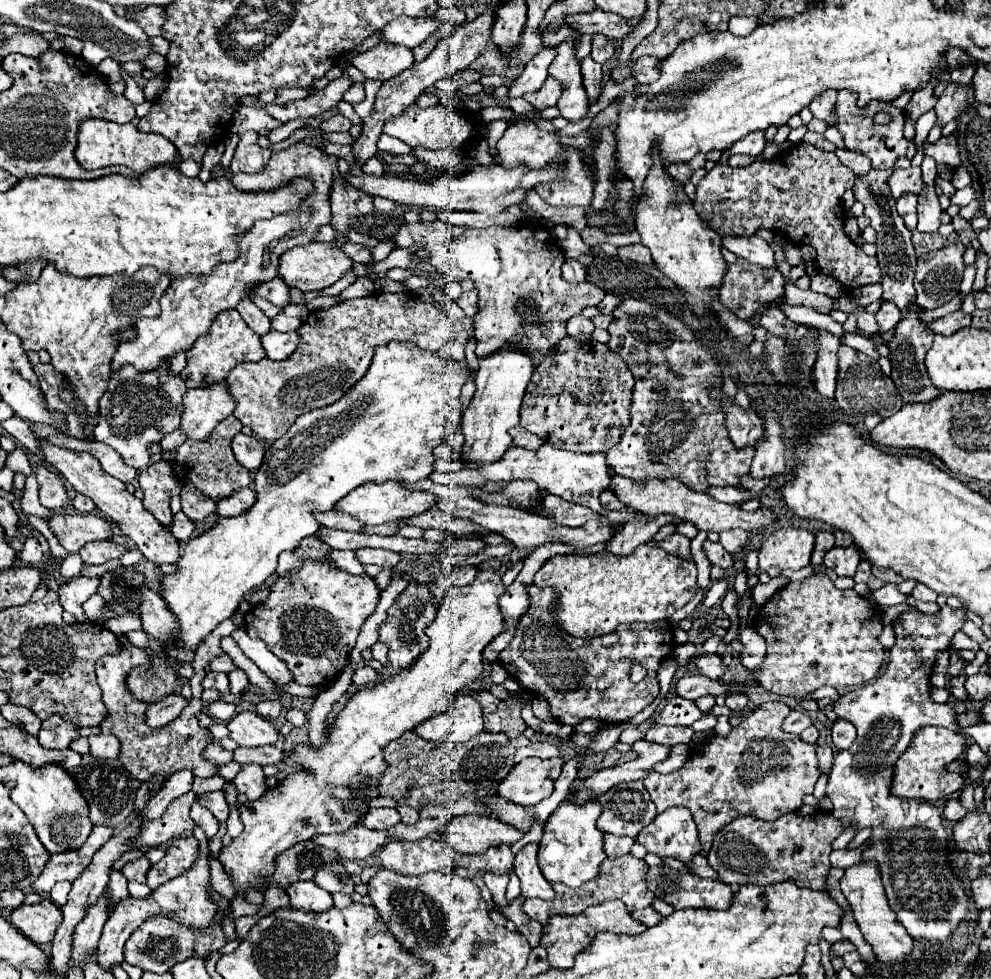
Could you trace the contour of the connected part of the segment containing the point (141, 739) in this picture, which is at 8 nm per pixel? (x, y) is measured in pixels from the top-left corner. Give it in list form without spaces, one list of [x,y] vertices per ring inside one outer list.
[[[232,619],[223,621],[205,640],[195,652],[195,660],[192,663],[194,668],[193,675],[193,697],[191,703],[181,711],[181,715],[177,719],[173,719],[171,723],[167,723],[165,727],[159,729],[151,729],[145,723],[145,711],[149,705],[145,703],[137,703],[133,699],[133,695],[129,695],[129,687],[125,687],[125,679],[129,677],[129,671],[133,671],[133,667],[151,667],[151,657],[145,649],[137,649],[131,643],[127,643],[127,639],[119,639],[121,643],[121,651],[115,655],[105,655],[95,663],[95,673],[97,673],[97,683],[103,691],[103,703],[107,707],[107,717],[105,721],[99,725],[101,733],[111,733],[119,739],[121,743],[121,755],[119,761],[123,763],[123,767],[139,781],[147,781],[149,785],[153,785],[153,793],[161,787],[161,781],[165,779],[165,775],[173,775],[179,769],[191,769],[197,777],[215,777],[217,775],[217,765],[205,761],[205,757],[201,755],[201,749],[205,749],[209,745],[209,741],[213,741],[213,733],[205,727],[199,725],[197,715],[203,705],[201,705],[201,679],[205,675],[205,667],[217,656],[225,653],[220,647],[222,637],[231,635],[237,629]]]

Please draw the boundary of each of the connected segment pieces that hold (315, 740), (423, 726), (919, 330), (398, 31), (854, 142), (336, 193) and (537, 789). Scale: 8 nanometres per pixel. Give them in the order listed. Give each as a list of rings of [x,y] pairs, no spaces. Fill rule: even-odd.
[[[349,663],[343,673],[331,683],[331,687],[317,695],[311,711],[309,711],[309,741],[313,747],[323,747],[327,737],[327,715],[331,711],[331,705],[349,689],[351,675],[353,675],[353,663]]]
[[[459,695],[449,711],[429,717],[415,727],[417,735],[437,743],[465,743],[483,729],[483,711],[471,695]]]
[[[917,307],[917,311],[913,311],[913,315],[901,315],[901,323],[897,323],[897,327],[893,329],[893,337],[889,341],[889,349],[891,349],[891,379],[901,395],[901,399],[905,403],[915,403],[915,401],[931,401],[933,397],[937,397],[941,391],[937,387],[933,387],[933,383],[927,377],[927,369],[925,369],[925,353],[931,347],[933,341],[933,333],[929,329],[929,323],[921,321],[921,307]]]
[[[407,15],[393,19],[387,23],[381,33],[383,41],[405,45],[409,49],[421,45],[425,39],[429,39],[437,29],[441,27],[441,21],[437,17],[417,17],[409,19]]]
[[[839,91],[837,93],[837,103],[835,103],[835,127],[843,135],[843,141],[847,147],[855,151],[863,151],[871,159],[873,169],[889,169],[899,157],[913,159],[917,153],[917,145],[913,139],[907,139],[903,135],[903,125],[905,125],[905,113],[903,109],[895,107],[893,103],[871,103],[869,107],[857,107],[857,97],[853,91]],[[883,109],[883,111],[893,111],[893,121],[889,125],[875,125],[873,115]]]
[[[339,175],[335,177],[331,187],[331,211],[331,225],[337,229],[341,245],[345,243],[345,233],[351,229],[355,217],[373,213],[373,199],[369,199],[369,195],[365,195],[363,191],[345,187],[345,175]]]
[[[529,757],[513,767],[513,771],[501,781],[499,795],[523,807],[533,807],[541,799],[553,793],[553,783],[561,775],[561,757],[539,759]]]

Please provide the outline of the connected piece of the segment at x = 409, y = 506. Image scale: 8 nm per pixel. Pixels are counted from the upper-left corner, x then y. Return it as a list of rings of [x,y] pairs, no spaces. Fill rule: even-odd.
[[[391,479],[385,483],[363,483],[361,487],[353,489],[349,495],[345,495],[341,499],[341,503],[335,505],[337,511],[349,513],[367,525],[381,525],[381,523],[387,523],[393,519],[413,517],[431,507],[435,507],[433,495],[429,495],[427,491],[409,491],[409,487],[405,487],[405,483],[399,479]]]

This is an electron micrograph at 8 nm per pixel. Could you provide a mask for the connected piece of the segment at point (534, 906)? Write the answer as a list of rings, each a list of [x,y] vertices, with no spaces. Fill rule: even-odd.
[[[631,853],[627,855],[621,855],[621,857],[607,857],[603,863],[601,863],[601,871],[597,875],[597,879],[591,879],[589,883],[583,883],[581,887],[565,887],[563,883],[555,883],[553,889],[555,889],[555,899],[551,901],[543,901],[543,899],[525,899],[523,901],[523,907],[521,911],[533,919],[533,921],[539,921],[541,925],[549,923],[549,919],[553,915],[573,915],[573,913],[581,913],[583,909],[591,907],[591,905],[599,905],[603,901],[609,901],[609,899],[621,899],[627,909],[633,913],[637,909],[643,909],[647,905],[653,903],[655,895],[649,891],[647,887],[647,881],[645,881],[645,875],[647,875],[647,869],[649,865],[643,861],[643,859],[637,859],[633,857]]]

